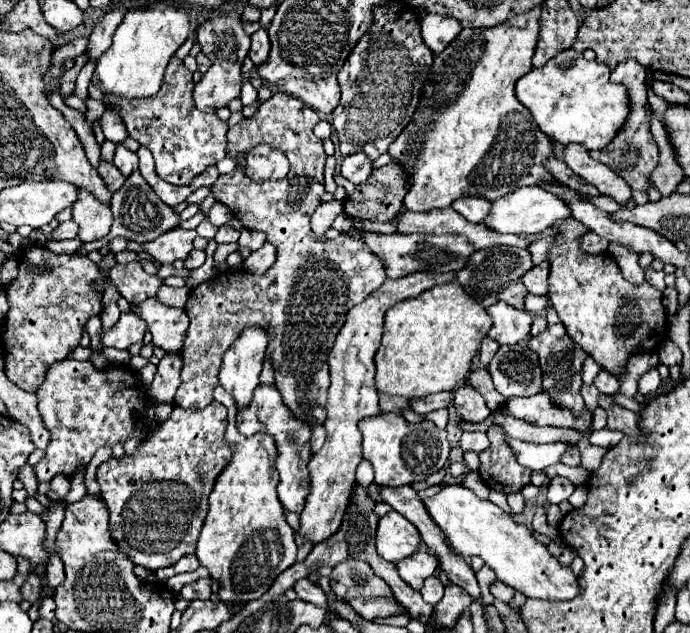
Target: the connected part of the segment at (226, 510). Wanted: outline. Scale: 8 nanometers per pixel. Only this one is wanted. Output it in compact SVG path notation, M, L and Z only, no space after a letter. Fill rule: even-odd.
M228 417L224 437L230 445L232 459L218 475L210 493L210 509L198 539L196 557L210 571L212 579L218 579L220 599L238 603L262 597L270 589L270 581L296 563L296 543L294 529L288 525L276 493L278 449L272 435L256 433L244 437L238 433L234 417Z

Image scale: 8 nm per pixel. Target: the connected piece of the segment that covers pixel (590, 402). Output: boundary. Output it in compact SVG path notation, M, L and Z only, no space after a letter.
M584 385L582 387L582 397L584 397L584 401L586 401L586 407L590 409L590 411L594 411L596 407L598 407L598 397L602 395L594 385Z

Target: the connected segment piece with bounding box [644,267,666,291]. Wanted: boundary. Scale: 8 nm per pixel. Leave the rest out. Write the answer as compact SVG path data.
M648 267L644 273L646 273L646 281L648 281L652 287L656 287L656 289L660 289L660 291L666 289L666 285L664 285L664 271L652 271L652 269Z

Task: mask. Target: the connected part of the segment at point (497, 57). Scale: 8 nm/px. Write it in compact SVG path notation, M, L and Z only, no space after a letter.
M540 7L528 15L516 15L508 23L492 29L462 29L460 35L434 57L430 67L432 77L424 83L418 107L404 127L404 131L388 147L392 161L396 161L408 175L408 193L404 207L410 211L432 211L450 207L460 197L484 197L496 201L502 195L514 193L524 185L558 183L546 169L546 161L554 157L552 141L536 127L532 113L516 99L514 83L532 69L532 55L538 39Z

